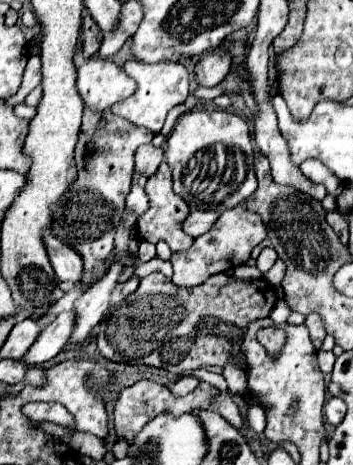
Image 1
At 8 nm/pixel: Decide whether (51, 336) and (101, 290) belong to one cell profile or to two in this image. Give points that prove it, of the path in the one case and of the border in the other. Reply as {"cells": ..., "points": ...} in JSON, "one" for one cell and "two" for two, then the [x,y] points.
{"cells":"two","points":[[69,346],[69,340],[72,331],[75,329],[75,324],[77,323],[76,312],[73,310]]}

